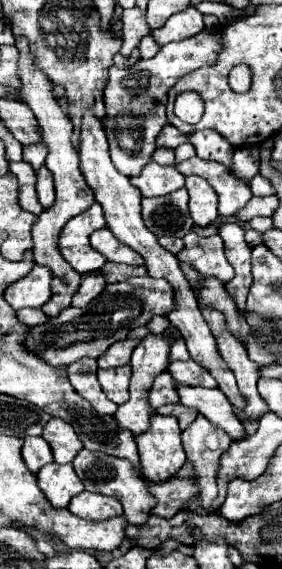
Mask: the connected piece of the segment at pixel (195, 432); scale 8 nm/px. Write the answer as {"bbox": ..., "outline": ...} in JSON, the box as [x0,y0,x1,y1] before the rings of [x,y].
{"bbox":[182,415,232,515],"outline":[[[204,415],[196,417],[196,423],[192,423],[186,431],[182,431],[182,443],[184,443],[184,451],[188,461],[194,467],[194,485],[198,487],[198,495],[200,495],[200,503],[202,509],[210,515],[218,513],[218,509],[214,509],[210,503],[218,497],[218,489],[216,489],[216,471],[218,471],[218,457],[222,455],[224,449],[230,447],[232,439],[226,435],[224,429],[220,427],[212,427],[212,423],[208,423],[208,419]]]}

